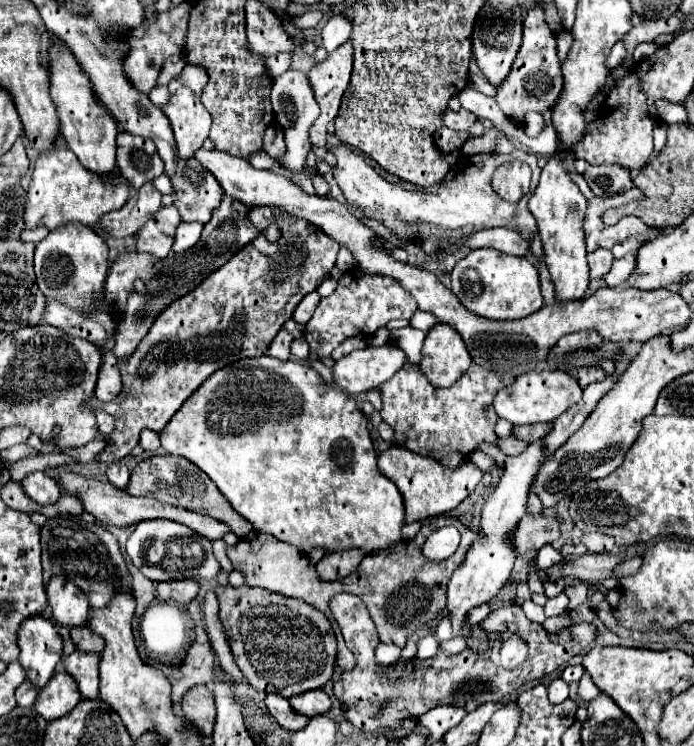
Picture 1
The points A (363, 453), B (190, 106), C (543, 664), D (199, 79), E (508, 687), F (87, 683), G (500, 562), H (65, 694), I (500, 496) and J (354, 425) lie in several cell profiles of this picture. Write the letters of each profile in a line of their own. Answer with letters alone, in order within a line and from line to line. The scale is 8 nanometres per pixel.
A J
B
C E
D
F
G I
H

